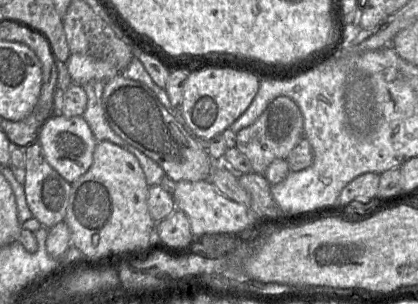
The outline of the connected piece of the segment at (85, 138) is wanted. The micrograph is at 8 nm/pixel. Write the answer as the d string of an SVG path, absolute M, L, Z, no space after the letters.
M50 114L37 131L36 143L41 145L46 161L70 184L84 175L92 165L97 144L92 131L82 116L65 117Z

